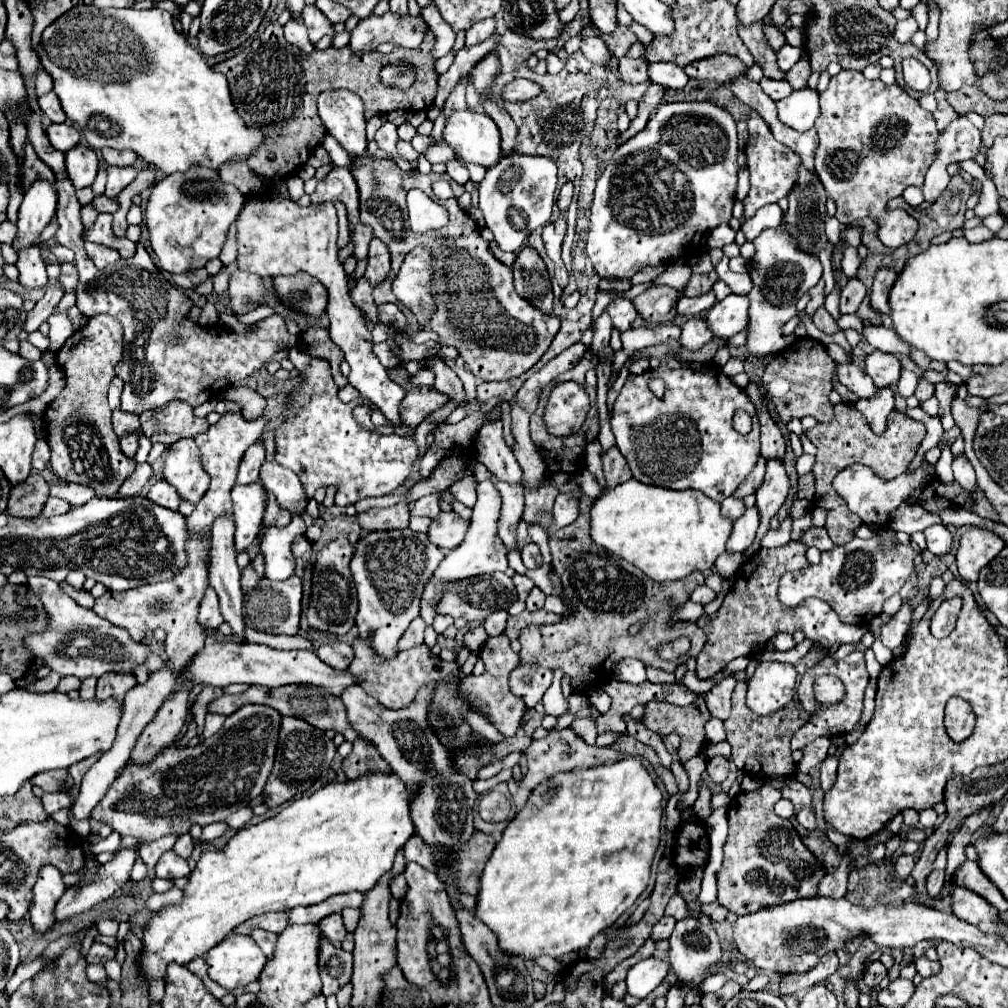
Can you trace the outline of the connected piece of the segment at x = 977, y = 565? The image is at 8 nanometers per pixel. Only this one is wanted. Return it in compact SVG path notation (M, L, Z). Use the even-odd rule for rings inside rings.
M968 527L958 543L956 565L958 575L966 581L976 581L984 565L988 565L1004 547L1004 541L986 529Z

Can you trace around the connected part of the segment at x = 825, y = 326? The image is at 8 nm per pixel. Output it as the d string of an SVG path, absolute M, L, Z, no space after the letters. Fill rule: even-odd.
M820 307L815 312L812 321L826 335L836 335L840 331L840 327L836 325L836 319L824 307Z

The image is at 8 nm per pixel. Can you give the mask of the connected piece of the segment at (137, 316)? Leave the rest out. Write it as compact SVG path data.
M34 113L34 121L30 121L28 125L28 141L32 143L36 155L54 171L56 175L56 191L58 191L58 207L56 207L56 219L60 223L60 229L56 231L56 239L58 243L70 247L76 253L76 261L74 265L78 267L78 287L76 287L76 305L78 309L86 315L86 317L94 317L94 315L112 315L116 321L120 321L122 329L124 329L124 345L126 351L130 353L130 357L122 357L122 361L116 365L116 377L120 377L124 381L124 391L122 391L122 409L140 415L146 409L154 409L164 405L166 401L172 399L182 399L186 403L190 403L192 407L202 405L204 401L214 399L218 393L222 393L224 389L228 389L230 385L240 383L242 379L250 377L254 371L258 371L262 365L266 365L272 355L276 351L280 351L280 345L284 347L296 347L298 345L298 337L290 335L286 331L286 325L282 321L280 315L272 315L268 319L258 321L258 329L254 333L250 333L248 337L244 335L236 335L232 331L226 331L224 328L216 325L213 327L200 327L196 323L192 323L188 319L188 311L192 309L192 299L186 297L180 289L176 289L172 283L168 283L164 279L164 275L160 273L160 269L152 263L148 251L138 245L138 253L130 259L120 259L118 263L112 265L112 279L100 279L102 271L98 271L94 267L94 263L90 261L90 257L84 251L82 245L82 221L80 221L80 209L82 205L76 199L76 189L72 185L72 181L68 179L66 173L66 165L64 165L64 153L62 151L54 151L54 147L50 147L50 143L46 141L46 133L40 125L40 117Z

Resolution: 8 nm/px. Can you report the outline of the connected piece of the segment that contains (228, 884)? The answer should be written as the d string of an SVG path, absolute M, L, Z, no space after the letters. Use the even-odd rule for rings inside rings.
M372 773L346 785L330 783L308 797L300 797L284 807L276 817L260 821L252 827L240 829L222 851L202 853L196 869L190 873L190 883L184 889L184 901L180 905L164 907L154 913L150 925L144 929L144 949L140 967L148 979L164 977L166 965L176 961L186 965L188 961L202 957L218 945L236 925L246 919L272 911L288 911L298 905L316 905L338 893L366 893L378 879L390 871L396 851L416 833L408 809L410 793L396 773L382 775Z

